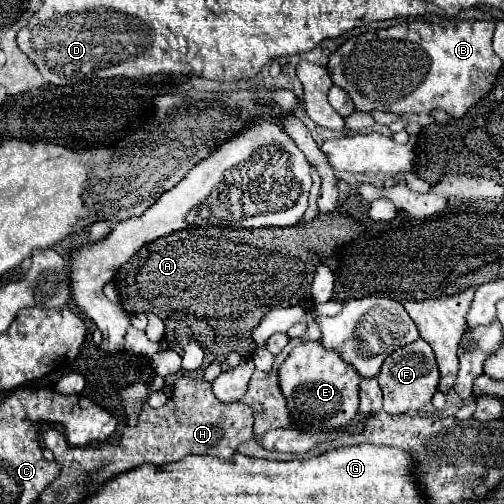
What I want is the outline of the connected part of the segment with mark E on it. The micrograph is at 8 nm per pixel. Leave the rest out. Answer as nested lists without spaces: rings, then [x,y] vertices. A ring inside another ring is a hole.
[[[306,341],[292,349],[278,369],[278,385],[286,399],[290,419],[300,429],[322,431],[346,427],[358,413],[360,375],[336,351],[324,349],[320,341]]]

